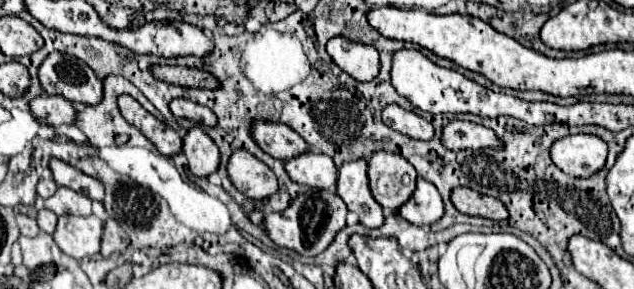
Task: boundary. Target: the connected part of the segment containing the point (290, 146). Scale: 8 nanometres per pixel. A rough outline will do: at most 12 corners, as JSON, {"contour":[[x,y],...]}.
{"contour":[[251,121],[257,145],[275,159],[301,155],[307,143],[289,125]]}

